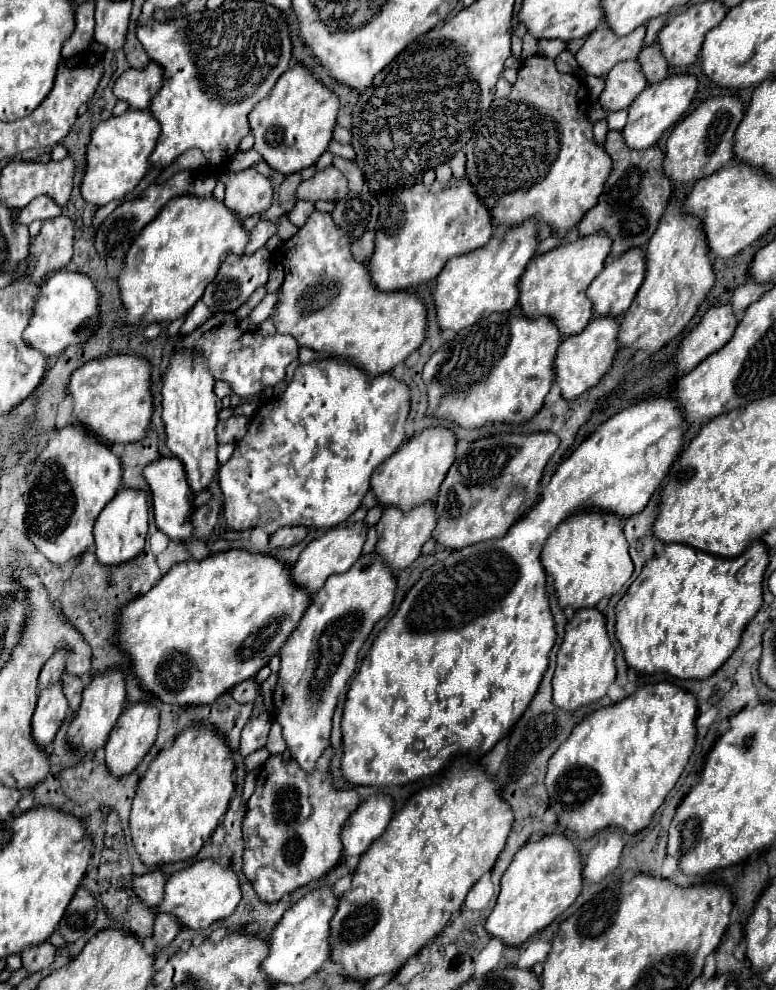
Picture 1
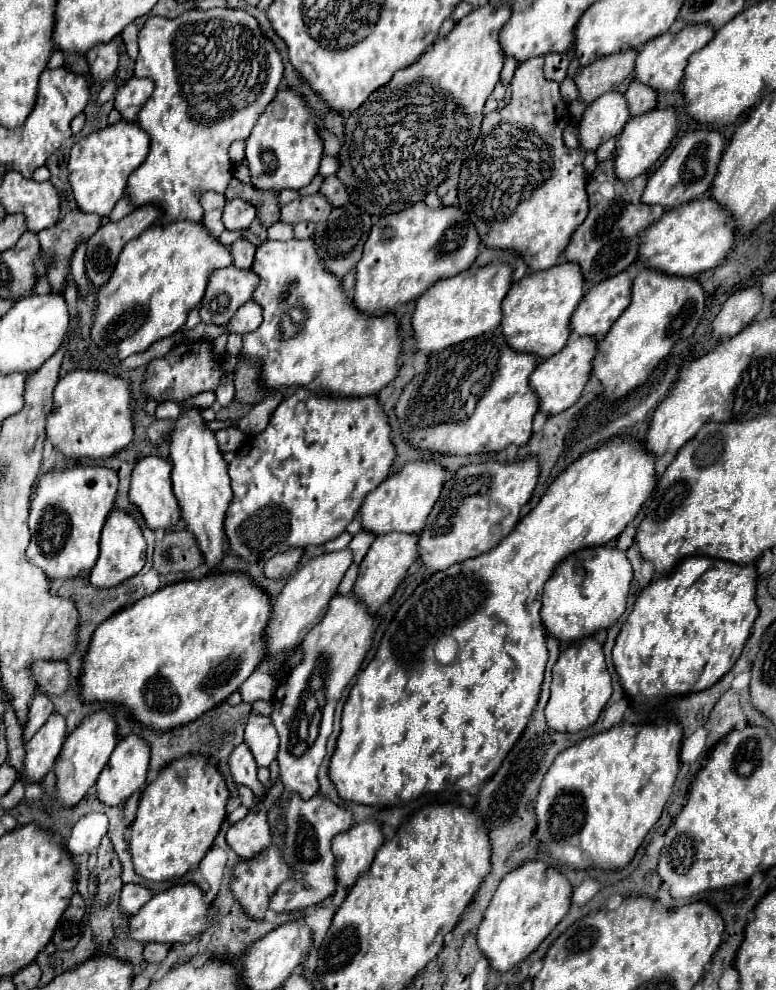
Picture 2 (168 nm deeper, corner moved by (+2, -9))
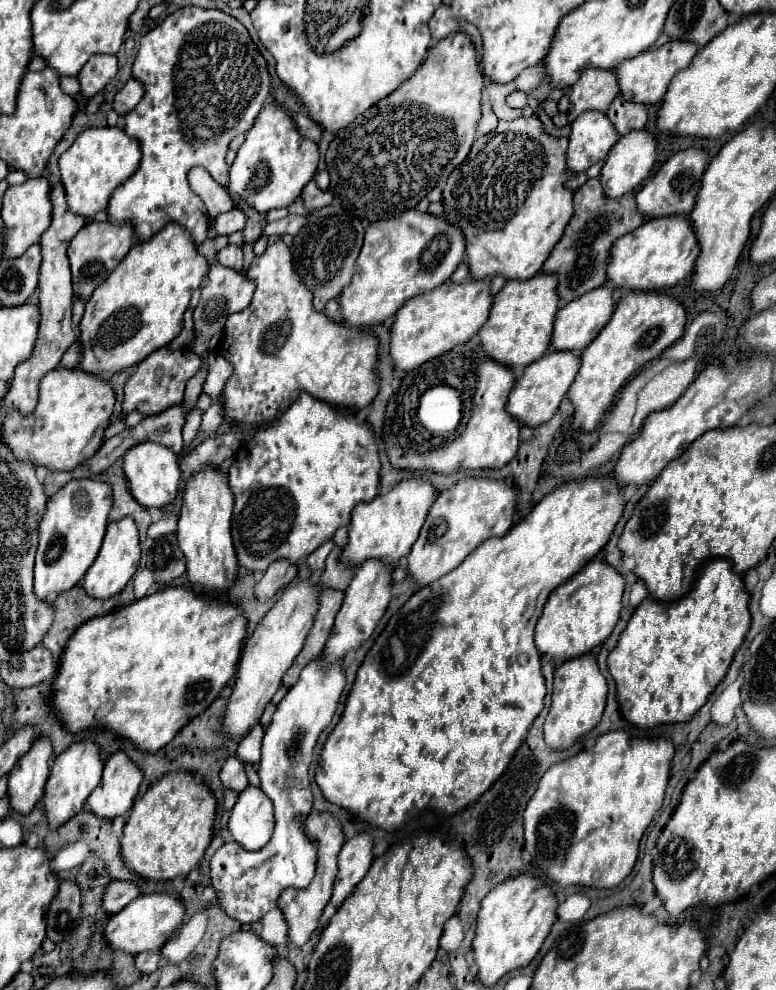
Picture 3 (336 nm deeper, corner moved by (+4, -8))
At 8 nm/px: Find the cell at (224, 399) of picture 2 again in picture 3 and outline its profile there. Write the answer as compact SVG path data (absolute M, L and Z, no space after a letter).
M210 351L208 359L206 359L206 369L208 369L208 375L204 379L202 389L204 389L204 393L208 393L216 401L222 395L222 389L232 373L232 367L222 355L218 355L216 351Z

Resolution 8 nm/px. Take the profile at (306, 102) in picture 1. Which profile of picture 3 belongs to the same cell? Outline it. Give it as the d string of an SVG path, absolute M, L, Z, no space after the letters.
M268 103L256 117L256 123L246 133L246 141L238 149L236 161L230 167L228 193L242 197L258 213L288 207L314 177L318 167L318 145L302 139L292 117L278 105Z

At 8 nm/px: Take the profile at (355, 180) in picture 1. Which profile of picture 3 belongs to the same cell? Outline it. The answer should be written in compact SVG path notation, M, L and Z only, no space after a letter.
M310 181L310 183L304 187L304 191L302 191L300 197L302 197L304 207L306 207L308 211L314 211L314 209L320 209L320 207L326 207L326 205L330 205L332 199L334 199L330 191L320 191L318 185L316 185L316 181Z

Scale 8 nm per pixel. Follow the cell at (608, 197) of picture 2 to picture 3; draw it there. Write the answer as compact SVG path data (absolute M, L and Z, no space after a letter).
M588 179L580 189L574 191L574 215L564 229L562 239L554 245L550 257L546 259L542 273L552 273L558 277L558 297L562 303L570 303L576 297L606 283L606 265L610 259L612 243L634 231L644 223L644 217L636 209L634 195L628 193L622 199L606 199L598 179Z

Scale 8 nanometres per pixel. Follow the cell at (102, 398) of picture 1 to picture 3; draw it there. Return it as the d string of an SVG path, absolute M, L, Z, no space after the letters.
M56 367L40 381L38 405L30 415L10 409L2 419L2 443L10 447L18 461L48 467L50 471L70 471L88 461L102 445L102 431L114 411L114 391L108 381L84 373L82 369Z

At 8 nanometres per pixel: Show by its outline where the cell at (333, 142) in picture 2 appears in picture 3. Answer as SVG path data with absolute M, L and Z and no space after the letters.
M294 113L294 123L298 127L298 133L306 139L312 139L312 141L320 141L320 135L322 135L322 129L306 115L306 113Z

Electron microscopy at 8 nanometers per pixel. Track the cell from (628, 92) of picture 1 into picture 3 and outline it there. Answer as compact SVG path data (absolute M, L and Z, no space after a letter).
M586 111L572 123L566 153L566 171L578 175L598 161L604 161L612 145L620 139L610 119L600 111Z

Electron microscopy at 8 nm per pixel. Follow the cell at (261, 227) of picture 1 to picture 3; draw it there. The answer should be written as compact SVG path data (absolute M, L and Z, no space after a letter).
M226 245L222 251L218 251L218 263L222 267L230 267L234 271L242 271L242 247Z

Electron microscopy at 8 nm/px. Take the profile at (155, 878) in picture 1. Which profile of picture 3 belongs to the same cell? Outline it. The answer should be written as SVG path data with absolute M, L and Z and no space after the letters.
M110 881L110 885L106 885L104 897L102 897L102 909L110 915L122 911L132 899L136 899L140 895L140 889L130 883L130 881Z

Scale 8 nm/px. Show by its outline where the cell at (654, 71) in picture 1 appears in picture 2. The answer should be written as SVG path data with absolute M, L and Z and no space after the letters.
M634 80L628 86L626 98L630 102L630 114L632 116L640 116L642 112L652 110L656 106L656 90L654 88L646 88L646 84L640 84L638 80Z

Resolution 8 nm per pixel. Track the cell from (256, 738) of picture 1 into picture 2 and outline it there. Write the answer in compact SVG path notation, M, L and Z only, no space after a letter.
M246 742L236 746L234 752L230 754L230 772L232 772L236 784L248 786L258 798L266 792L264 786L256 778L256 762L254 762L254 756Z

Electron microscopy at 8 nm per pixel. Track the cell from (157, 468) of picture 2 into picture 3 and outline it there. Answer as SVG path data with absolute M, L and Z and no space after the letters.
M138 443L124 455L122 469L128 479L130 493L140 505L148 509L162 509L176 499L182 481L182 471L178 467L178 457L168 447L162 447L158 443Z

